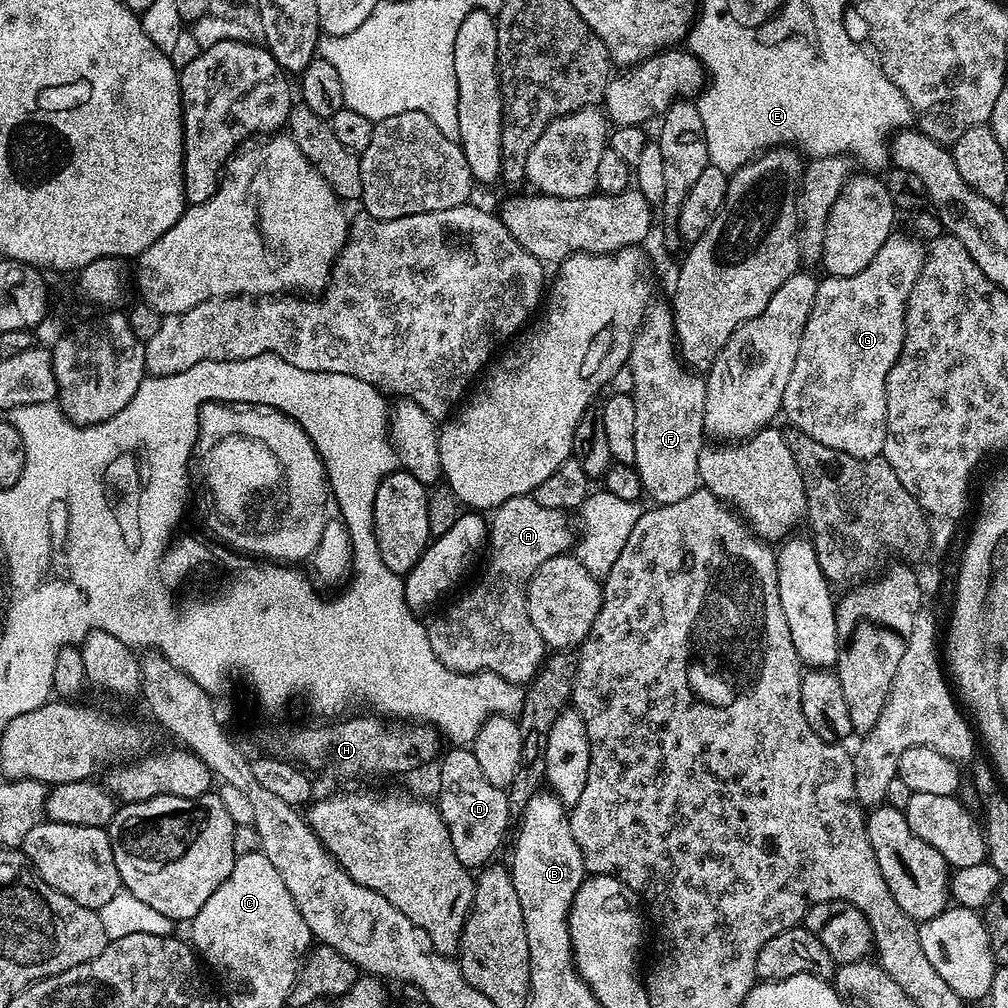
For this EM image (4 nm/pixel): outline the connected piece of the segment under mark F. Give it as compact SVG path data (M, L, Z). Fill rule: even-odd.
M653 303L630 350L628 369L634 376L634 458L646 496L657 505L682 502L701 487L698 454L706 447L705 377L689 370L678 355L672 308Z

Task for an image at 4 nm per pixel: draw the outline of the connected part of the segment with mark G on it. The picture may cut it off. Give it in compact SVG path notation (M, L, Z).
M900 230L893 231L886 242L882 242L882 250L870 258L870 266L849 276L825 275L824 280L817 283L814 306L802 330L798 358L794 358L794 371L786 382L783 419L788 419L787 423L802 434L814 438L814 442L822 442L822 446L842 450L842 454L850 454L854 458L871 460L879 457L884 450L886 378L902 348L908 295L910 290L914 290L914 282L918 280L926 255L925 241L912 236L903 236Z

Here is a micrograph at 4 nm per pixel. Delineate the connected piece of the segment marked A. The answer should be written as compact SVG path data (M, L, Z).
M532 495L510 498L494 509L488 525L486 557L488 565L480 576L480 581L461 598L452 604L433 624L427 625L430 646L437 658L455 672L492 672L501 680L509 680L513 686L531 685L540 665L544 663L546 645L544 639L534 630L526 606L528 579L546 562L546 558L563 556L573 547L574 530L568 525L569 517L558 510L538 506Z

